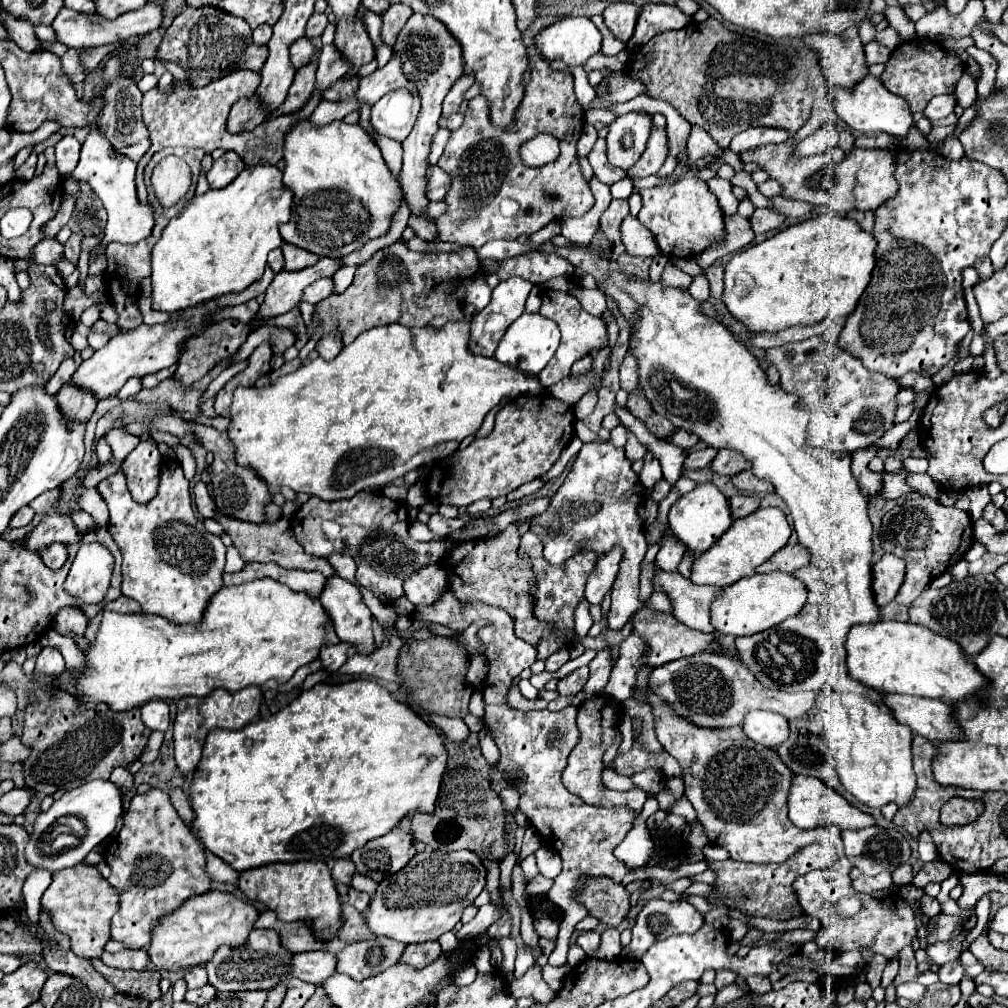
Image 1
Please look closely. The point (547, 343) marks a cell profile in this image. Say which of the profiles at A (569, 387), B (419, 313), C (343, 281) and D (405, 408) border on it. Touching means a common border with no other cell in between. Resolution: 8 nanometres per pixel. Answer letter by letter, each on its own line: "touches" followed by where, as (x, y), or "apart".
A: apart
B: apart
C: apart
D: touches (514, 367)

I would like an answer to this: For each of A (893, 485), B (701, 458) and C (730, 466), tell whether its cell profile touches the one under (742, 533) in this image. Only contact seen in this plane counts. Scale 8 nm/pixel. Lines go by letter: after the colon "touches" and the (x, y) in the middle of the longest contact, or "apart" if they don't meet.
A: apart
B: apart
C: apart

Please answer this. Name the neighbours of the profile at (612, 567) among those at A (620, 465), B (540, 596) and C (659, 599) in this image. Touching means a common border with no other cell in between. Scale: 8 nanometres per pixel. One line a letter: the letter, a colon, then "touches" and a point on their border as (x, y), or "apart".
A: touches (620, 562)
B: touches (588, 577)
C: apart

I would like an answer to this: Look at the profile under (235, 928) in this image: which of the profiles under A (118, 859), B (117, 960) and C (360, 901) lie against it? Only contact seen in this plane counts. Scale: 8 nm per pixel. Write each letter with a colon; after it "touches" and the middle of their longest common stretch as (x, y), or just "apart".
A: touches (171, 912)
B: touches (147, 954)
C: apart

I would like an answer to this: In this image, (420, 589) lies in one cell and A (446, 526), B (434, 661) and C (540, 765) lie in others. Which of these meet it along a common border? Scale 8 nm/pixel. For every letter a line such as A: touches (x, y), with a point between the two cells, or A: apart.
A: apart
B: apart
C: touches (434, 602)

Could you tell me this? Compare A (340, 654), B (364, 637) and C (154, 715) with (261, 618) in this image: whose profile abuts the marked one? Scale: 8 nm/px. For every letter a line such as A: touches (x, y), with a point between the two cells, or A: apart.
A: touches (324, 644)
B: touches (330, 620)
C: touches (153, 699)

